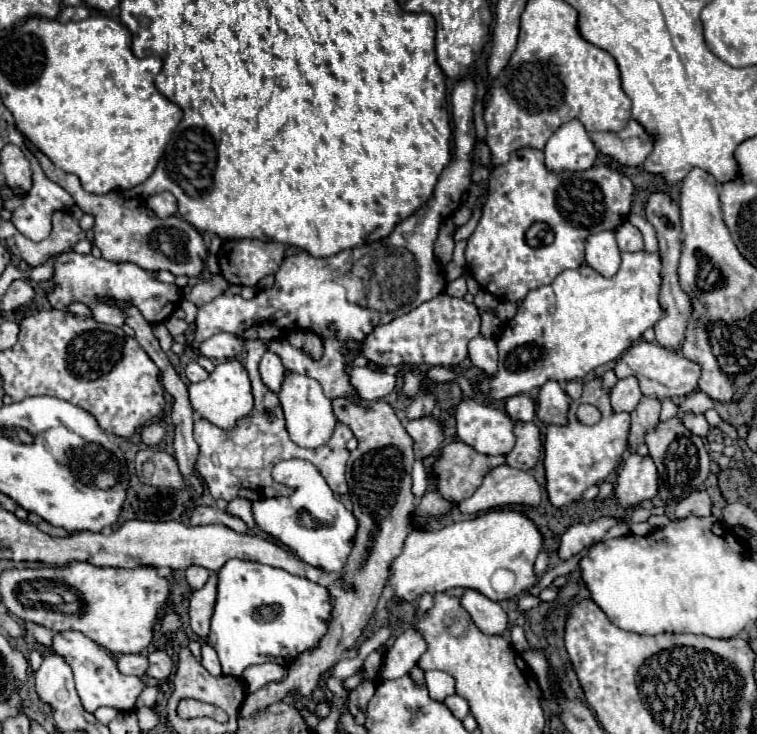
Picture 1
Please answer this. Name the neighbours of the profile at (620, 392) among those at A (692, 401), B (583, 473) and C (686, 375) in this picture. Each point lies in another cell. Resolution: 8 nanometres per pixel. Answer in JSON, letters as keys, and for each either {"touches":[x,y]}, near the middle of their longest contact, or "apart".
{"A":"apart","B":{"touches":[611,406]},"C":{"touches":[636,380]}}

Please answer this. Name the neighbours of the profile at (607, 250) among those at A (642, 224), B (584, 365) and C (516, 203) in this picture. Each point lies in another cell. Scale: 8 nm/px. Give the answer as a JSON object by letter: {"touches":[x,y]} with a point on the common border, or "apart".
{"A":"apart","B":{"touches":[602,274]},"C":{"touches":[599,232]}}

